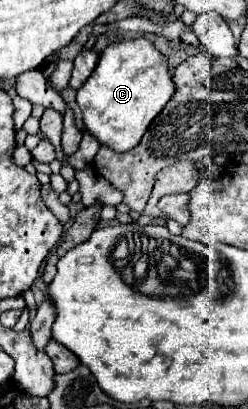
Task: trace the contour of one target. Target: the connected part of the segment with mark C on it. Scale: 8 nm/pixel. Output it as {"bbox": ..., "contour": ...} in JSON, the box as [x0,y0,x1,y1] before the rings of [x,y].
{"bbox":[69,38,175,152],"contour":[[[145,38],[109,44],[101,56],[97,56],[95,50],[83,50],[73,64],[69,88],[77,90],[87,80],[83,88],[77,90],[77,104],[83,112],[83,124],[87,132],[99,140],[99,144],[113,148],[115,152],[129,152],[135,148],[153,118],[163,110],[175,92],[165,56],[161,56]]]}

